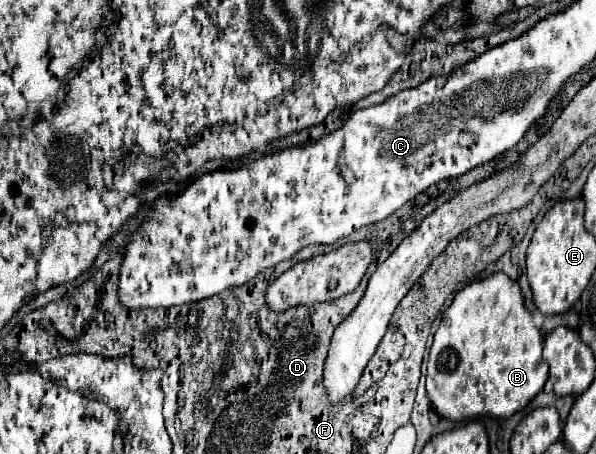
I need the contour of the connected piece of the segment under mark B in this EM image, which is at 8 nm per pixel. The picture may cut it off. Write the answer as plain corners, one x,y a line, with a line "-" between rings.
497,272
471,282
457,292
451,306
443,312
433,338
427,364
431,406
439,416
453,422
459,412
509,418
525,408
549,378
547,364
541,360
541,348
543,334
535,326
515,280

